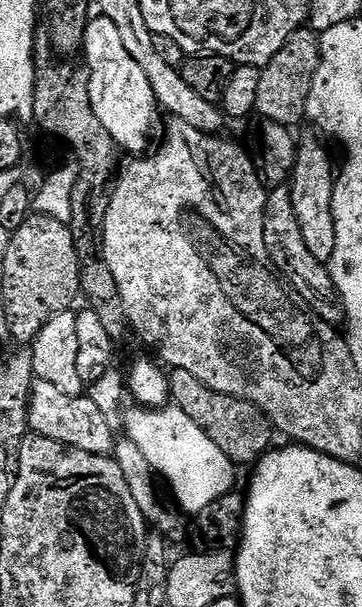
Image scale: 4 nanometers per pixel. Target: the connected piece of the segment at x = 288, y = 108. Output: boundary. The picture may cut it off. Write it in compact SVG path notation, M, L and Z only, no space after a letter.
M302 26L298 32L293 32L283 50L279 50L279 54L275 54L275 58L271 58L261 68L256 115L266 116L270 125L294 126L301 119L304 121L309 111L309 95L320 61L320 35L308 26Z

